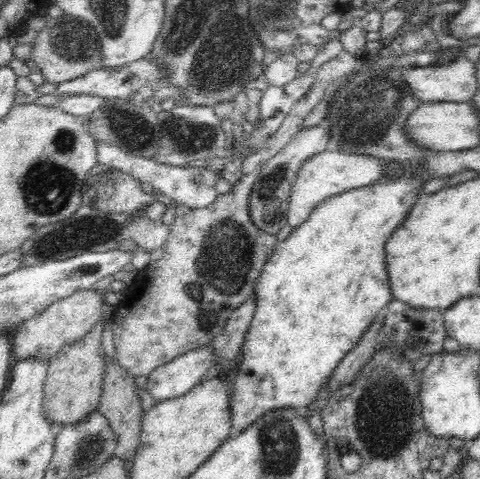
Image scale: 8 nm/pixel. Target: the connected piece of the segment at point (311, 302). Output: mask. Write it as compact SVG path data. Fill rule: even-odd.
M428 21L423 23L415 31L405 32L402 36L393 36L387 41L383 41L381 48L374 52L373 54L364 55L360 62L364 61L364 67L361 69L356 69L352 74L350 79L347 79L346 82L338 81L338 89L334 91L334 95L327 102L327 111L325 114L322 127L325 127L329 133L330 142L338 141L338 151L342 153L352 154L352 155L366 155L367 157L372 157L374 159L380 159L382 163L393 163L393 165L399 165L401 171L398 173L392 173L392 175L382 175L376 179L376 183L370 183L370 185L362 185L363 187L358 187L355 189L345 190L343 193L334 195L329 199L323 200L318 206L314 207L310 211L310 215L302 222L298 227L294 227L288 237L284 240L277 240L275 250L272 255L269 257L268 262L265 264L263 271L259 275L259 280L255 290L253 291L256 296L256 311L254 312L252 323L246 332L241 352L242 360L239 363L240 369L236 373L236 378L232 382L231 389L231 420L232 420L232 431L242 431L244 427L252 425L260 415L268 413L276 408L294 408L299 411L306 410L306 407L313 403L316 400L316 395L322 387L323 383L326 383L326 379L331 377L333 371L336 369L336 366L342 358L356 343L358 339L362 337L362 333L366 331L366 327L372 323L372 319L377 317L383 310L385 310L388 301L392 298L392 290L388 275L388 268L386 268L386 250L385 245L387 239L391 237L392 232L396 231L397 227L403 224L403 221L406 219L408 212L412 209L412 206L418 203L418 199L422 199L424 195L423 185L431 179L431 175L427 173L428 168L426 168L426 162L424 159L432 157L432 152L424 150L424 148L414 144L412 138L408 136L408 125L407 119L408 116L417 110L417 107L420 105L419 100L415 98L415 95L412 93L411 87L408 83L405 82L403 78L403 71L406 68L417 68L419 65L398 65L394 67L393 65L387 65L386 60L390 58L397 58L402 54L407 54L408 52L417 52L420 50L428 50L428 52L442 52L445 54L445 51L450 47L441 46L436 39L436 33L432 29L432 26Z

